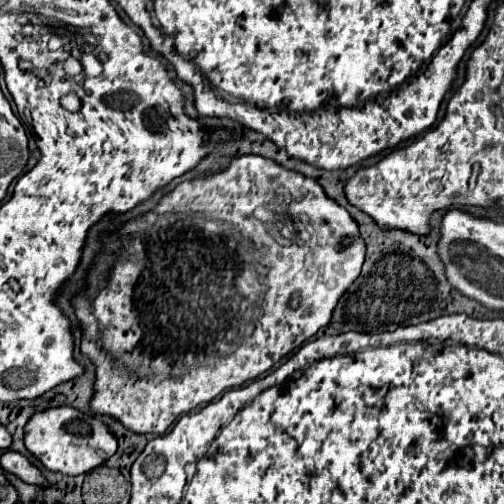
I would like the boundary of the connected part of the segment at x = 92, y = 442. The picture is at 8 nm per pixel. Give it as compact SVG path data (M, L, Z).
M54 407L42 413L34 413L24 429L26 449L50 471L60 471L64 475L82 475L94 467L108 461L116 449L118 439L110 429L96 417L82 413L74 407Z

